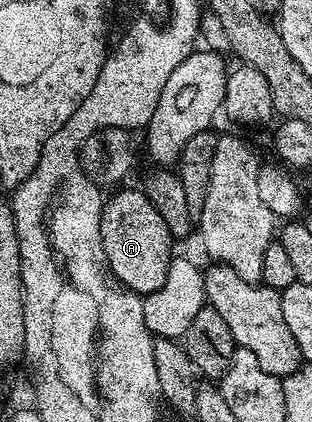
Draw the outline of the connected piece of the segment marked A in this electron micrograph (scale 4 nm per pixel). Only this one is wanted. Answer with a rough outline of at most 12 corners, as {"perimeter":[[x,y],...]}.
{"perimeter":[[143,190],[104,205],[104,262],[147,297],[170,277],[174,240]]}

